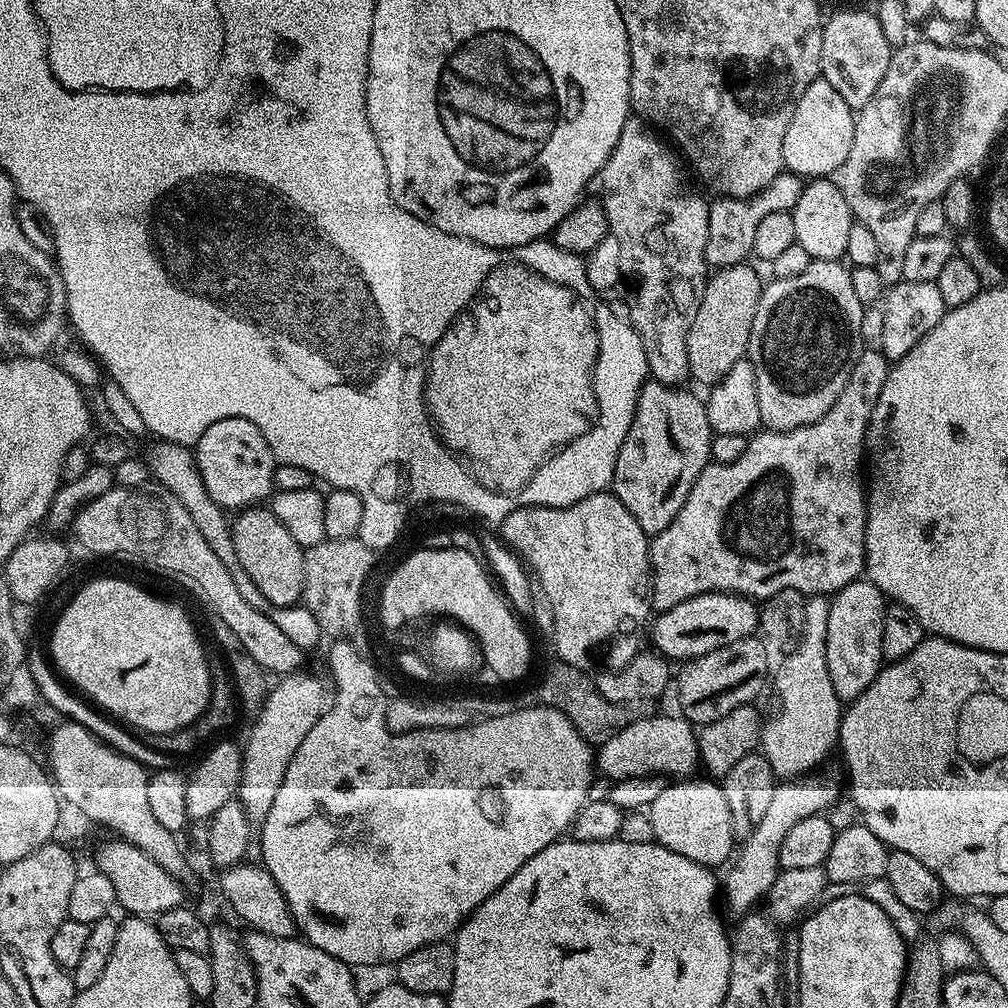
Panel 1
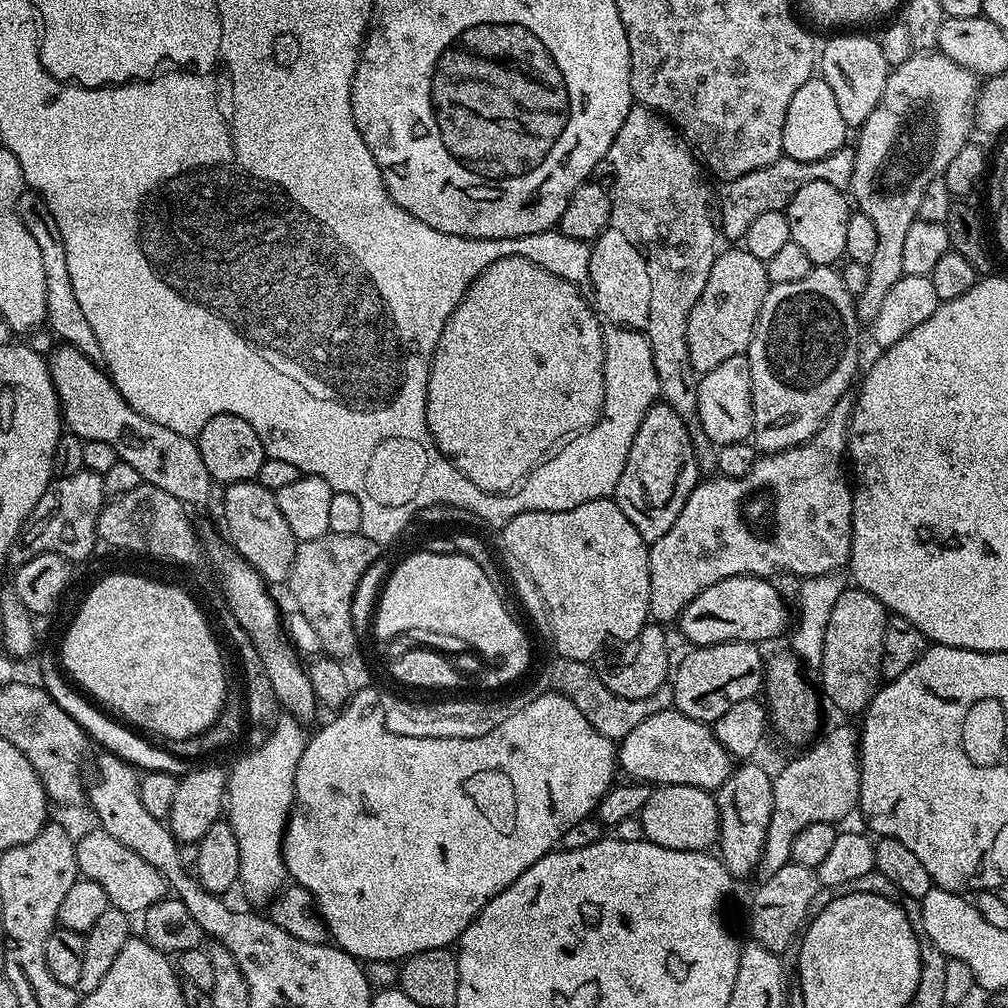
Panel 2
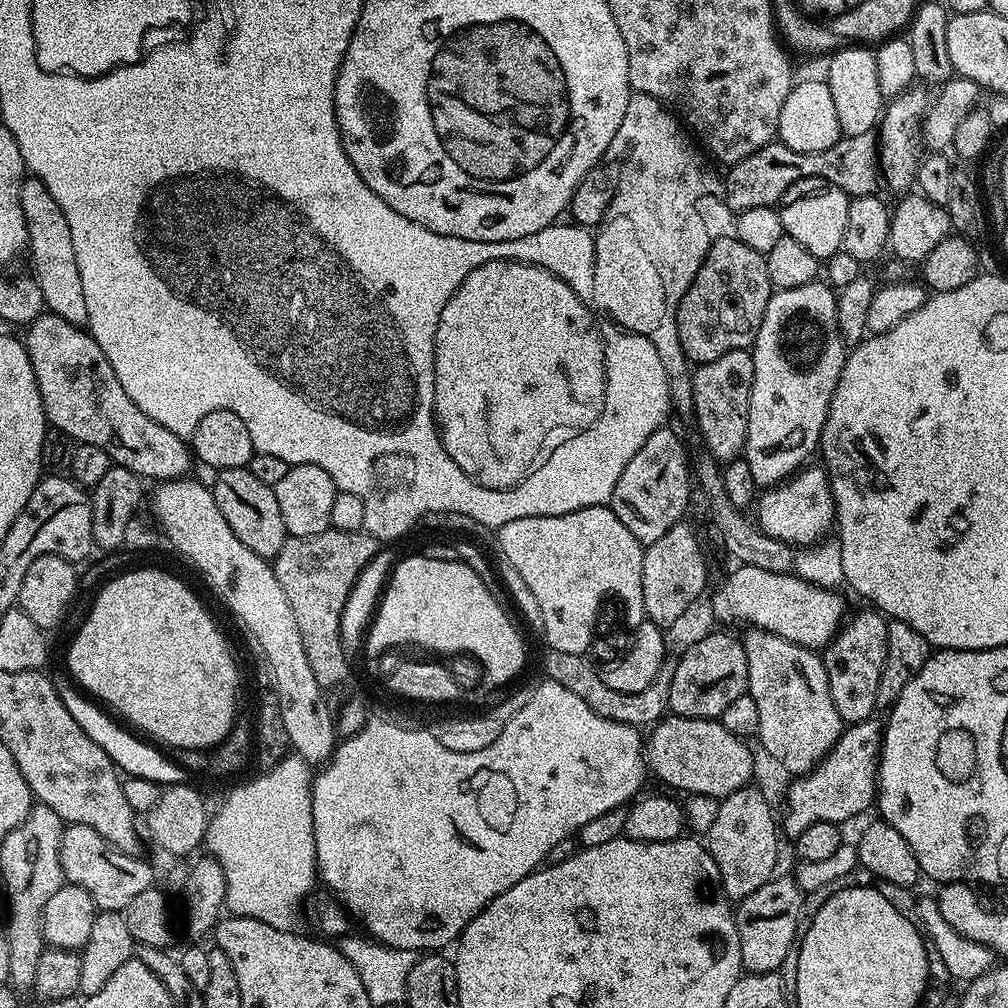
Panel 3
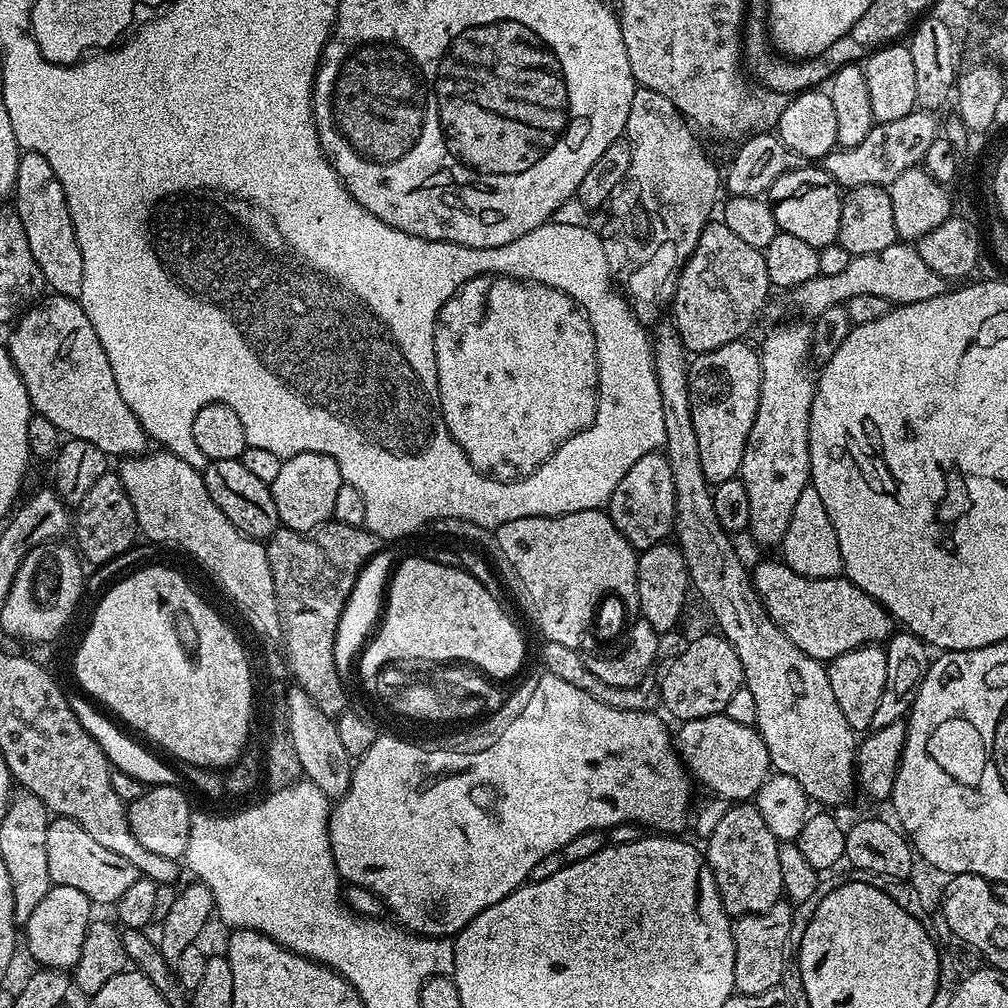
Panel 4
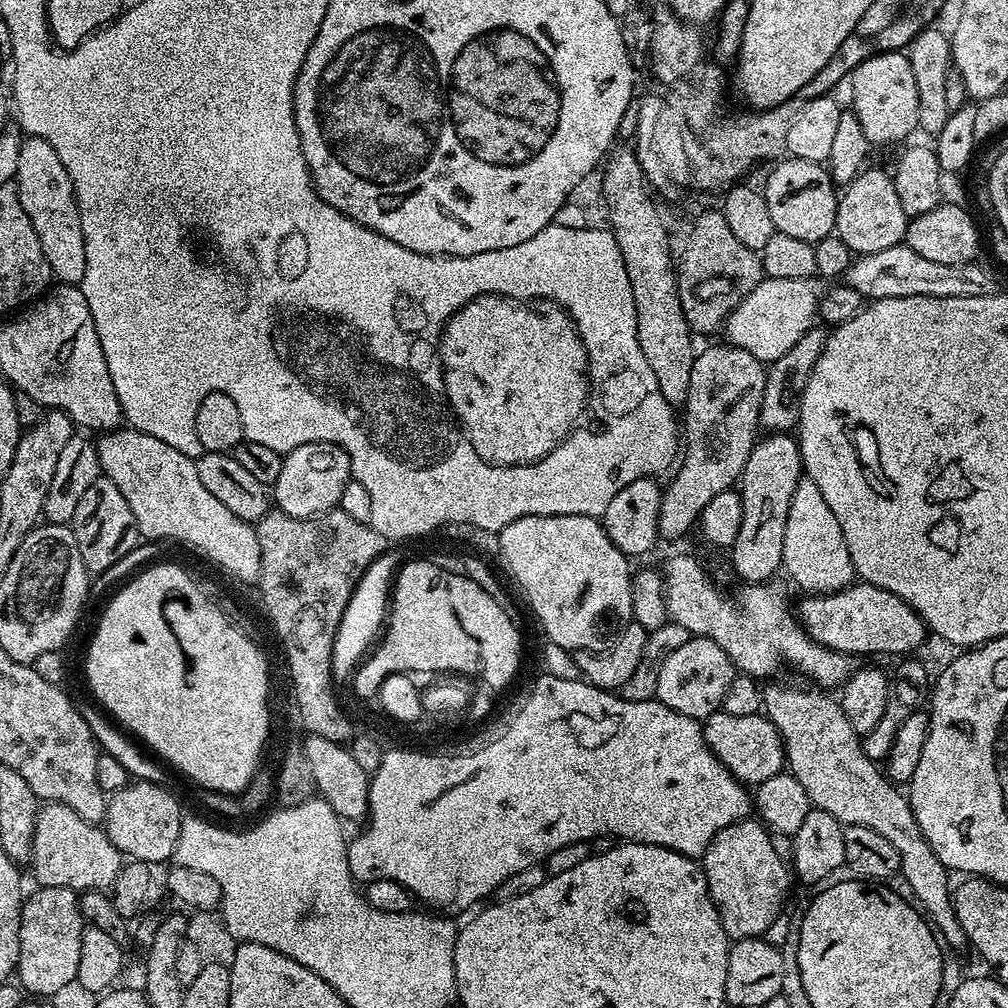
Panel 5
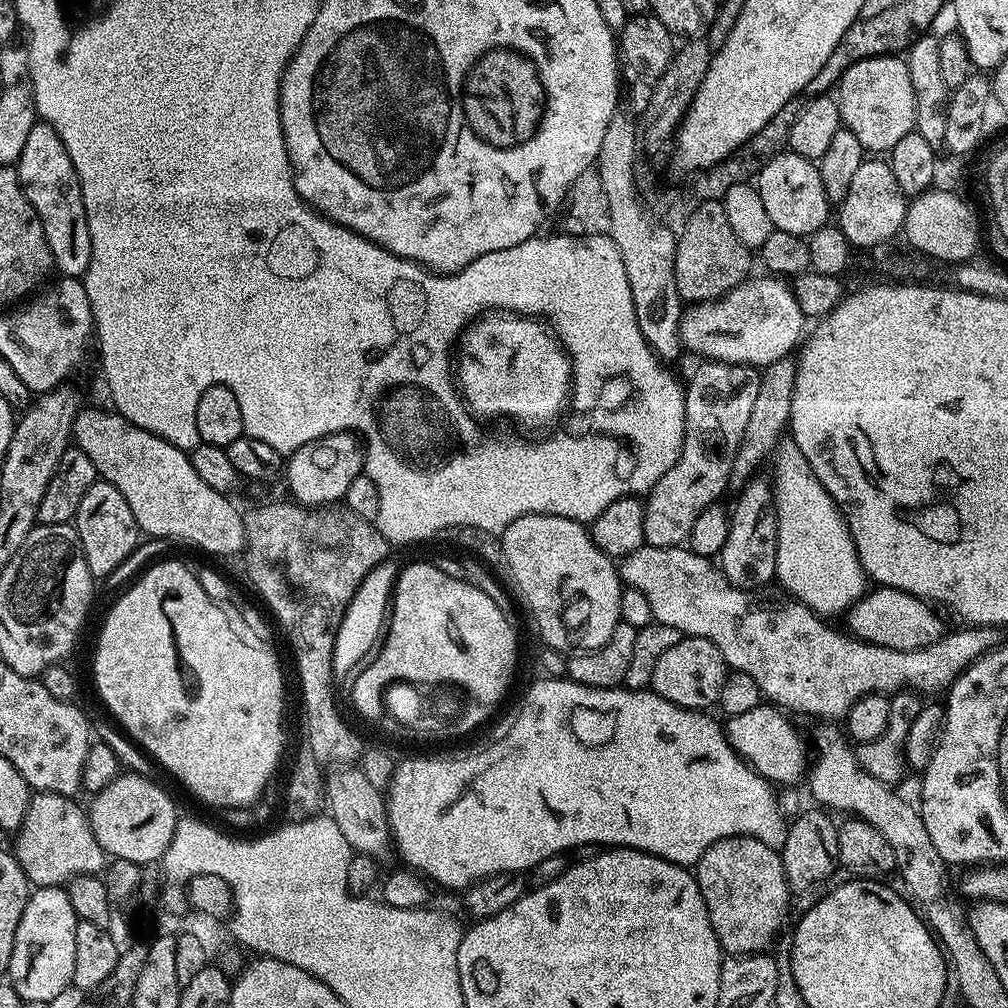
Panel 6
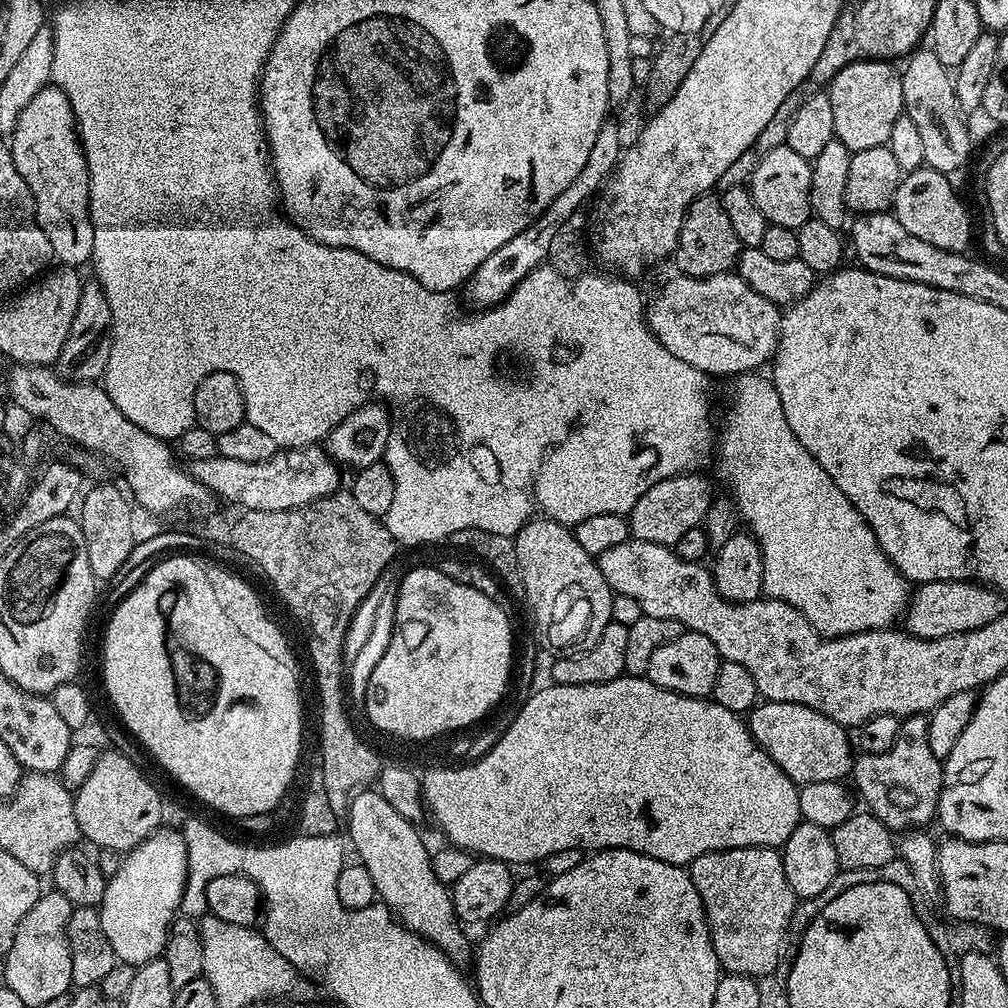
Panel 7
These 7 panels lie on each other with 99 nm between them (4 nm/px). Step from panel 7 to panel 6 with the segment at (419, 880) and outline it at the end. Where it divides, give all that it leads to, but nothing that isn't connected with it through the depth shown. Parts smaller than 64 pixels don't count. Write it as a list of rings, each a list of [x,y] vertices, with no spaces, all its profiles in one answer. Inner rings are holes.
[[[359,770],[336,772],[326,780],[326,808],[333,822],[346,834],[346,842],[357,853],[369,858],[380,856],[392,844],[394,837],[388,825],[388,806],[383,791],[370,786],[366,774]]]

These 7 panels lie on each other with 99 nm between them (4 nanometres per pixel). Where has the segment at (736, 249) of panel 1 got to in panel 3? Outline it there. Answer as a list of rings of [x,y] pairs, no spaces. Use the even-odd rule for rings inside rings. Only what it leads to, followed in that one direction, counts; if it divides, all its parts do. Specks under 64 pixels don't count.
[[[869,134],[844,136],[834,146],[830,146],[830,150],[817,152],[790,150],[790,146],[773,142],[731,165],[727,172],[728,204],[736,214],[754,210],[754,206],[770,208],[779,205],[786,190],[790,190],[790,186],[801,178],[822,178],[826,182],[834,182],[834,186],[855,198],[873,191],[872,183],[878,180],[878,148]]]

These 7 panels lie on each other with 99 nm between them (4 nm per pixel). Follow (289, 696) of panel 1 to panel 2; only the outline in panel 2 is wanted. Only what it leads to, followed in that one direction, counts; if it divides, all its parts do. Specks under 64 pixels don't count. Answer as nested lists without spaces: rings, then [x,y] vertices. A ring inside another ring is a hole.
[[[287,714],[281,715],[272,725],[268,736],[253,752],[248,752],[226,776],[226,819],[234,830],[234,838],[238,838],[238,858],[240,859],[239,883],[256,900],[267,901],[275,897],[286,884],[284,871],[284,829],[288,826],[288,818],[292,814],[292,806],[296,803],[294,778],[298,770],[298,758],[302,758],[302,750],[306,743],[305,725]]]

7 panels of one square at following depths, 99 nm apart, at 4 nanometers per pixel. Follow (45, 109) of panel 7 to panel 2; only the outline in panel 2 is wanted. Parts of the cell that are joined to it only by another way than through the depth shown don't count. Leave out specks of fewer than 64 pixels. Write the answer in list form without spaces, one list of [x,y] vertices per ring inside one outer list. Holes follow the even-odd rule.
[[[26,190],[20,195],[20,217],[26,230],[30,230],[34,242],[38,242],[38,250],[42,250],[42,266],[46,266],[47,327],[57,341],[86,354],[90,362],[103,365],[102,346],[98,346],[98,337],[90,327],[90,322],[86,322],[86,314],[82,314],[78,298],[74,298],[74,286],[70,286],[70,270],[66,270],[66,246],[62,242],[62,234],[58,234],[58,222],[54,222],[54,214],[50,214],[50,206],[46,206],[39,192]]]

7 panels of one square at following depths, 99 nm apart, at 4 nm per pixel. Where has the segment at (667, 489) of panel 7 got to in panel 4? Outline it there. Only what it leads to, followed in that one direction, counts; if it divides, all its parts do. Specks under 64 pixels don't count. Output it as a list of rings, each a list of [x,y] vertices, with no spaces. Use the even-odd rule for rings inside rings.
[[[743,339],[718,346],[718,350],[699,353],[688,365],[688,393],[690,410],[694,418],[694,434],[698,438],[698,454],[702,458],[702,474],[706,474],[709,485],[715,486],[740,475],[742,454],[750,438],[750,426],[754,426],[754,414],[758,410],[762,370],[760,354],[755,347],[744,344]]]

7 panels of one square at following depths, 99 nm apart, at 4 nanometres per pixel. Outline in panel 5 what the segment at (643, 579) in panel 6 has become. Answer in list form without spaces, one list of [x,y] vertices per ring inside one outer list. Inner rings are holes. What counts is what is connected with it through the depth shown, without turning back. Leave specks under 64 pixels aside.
[[[672,556],[662,567],[664,597],[669,621],[686,626],[693,636],[705,636],[718,642],[741,673],[763,678],[780,668],[780,656],[792,668],[809,676],[813,685],[824,690],[839,689],[854,671],[853,657],[835,652],[809,638],[797,613],[788,609],[784,596],[767,583],[745,587],[736,604],[716,589],[708,572],[692,556]]]

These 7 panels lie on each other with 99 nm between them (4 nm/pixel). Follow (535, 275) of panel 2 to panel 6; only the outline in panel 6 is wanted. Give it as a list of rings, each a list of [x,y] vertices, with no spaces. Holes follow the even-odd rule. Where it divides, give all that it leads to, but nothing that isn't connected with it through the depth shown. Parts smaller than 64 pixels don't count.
[[[484,314],[473,320],[458,341],[454,372],[467,407],[481,417],[513,416],[528,424],[544,424],[570,400],[572,362],[555,335],[536,318]]]

